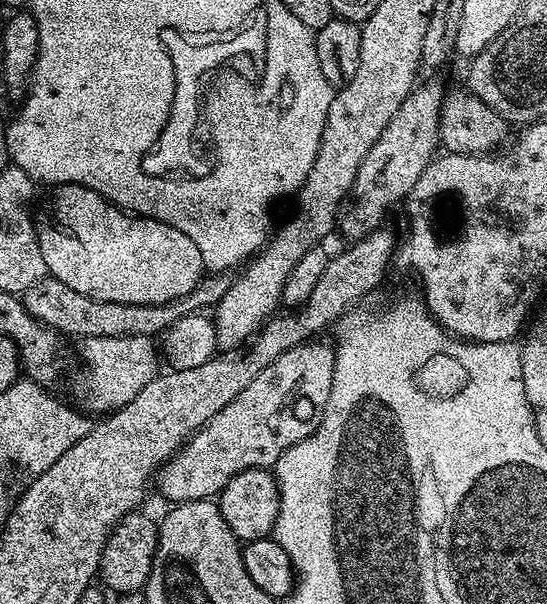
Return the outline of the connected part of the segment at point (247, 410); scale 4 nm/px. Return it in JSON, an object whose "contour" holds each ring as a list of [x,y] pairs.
{"contour":[[[304,342],[269,362],[245,390],[164,464],[157,473],[159,492],[172,505],[218,497],[237,474],[254,468],[270,469],[297,442],[317,430],[333,386],[335,350],[330,343]]]}

